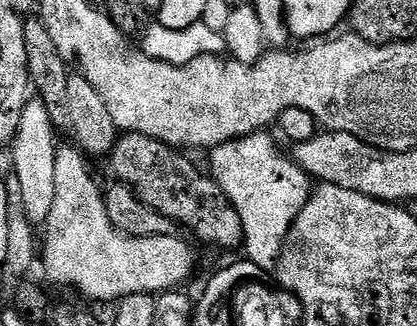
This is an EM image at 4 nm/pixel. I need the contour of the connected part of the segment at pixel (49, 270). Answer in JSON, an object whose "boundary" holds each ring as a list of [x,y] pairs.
{"boundary":[[[57,145],[54,156],[54,202],[49,215],[42,225],[42,262],[44,258],[44,274],[56,286],[69,286],[77,290],[79,297],[96,302],[119,303],[121,298],[129,298],[135,294],[151,294],[159,296],[165,292],[175,291],[192,274],[196,266],[196,258],[192,250],[176,238],[175,233],[137,236],[125,232],[110,220],[104,203],[102,186],[92,179],[92,170],[88,167],[89,159],[75,145]]]}

